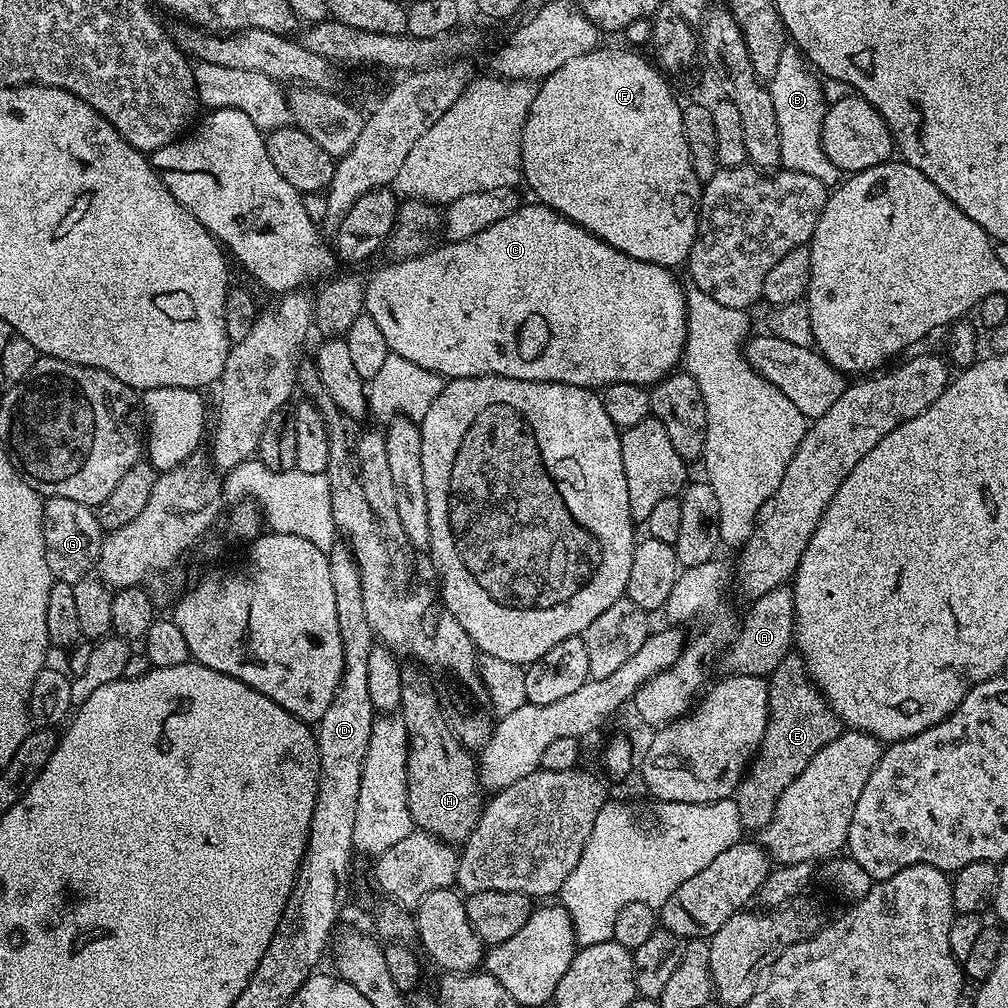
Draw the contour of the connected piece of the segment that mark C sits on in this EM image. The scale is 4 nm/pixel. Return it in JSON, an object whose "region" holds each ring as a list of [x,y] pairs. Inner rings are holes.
{"region":[[[539,202],[531,203],[521,203],[520,208],[511,212],[506,218],[502,218],[502,222],[494,222],[494,226],[486,226],[486,230],[482,230],[482,234],[474,234],[474,238],[444,242],[422,253],[421,256],[415,256],[409,260],[388,262],[385,268],[380,268],[372,277],[367,277],[364,286],[364,312],[370,318],[374,318],[374,323],[377,324],[378,330],[382,330],[382,335],[386,338],[386,346],[389,353],[394,356],[406,358],[408,362],[414,362],[414,366],[425,368],[431,372],[437,372],[440,376],[454,380],[458,378],[470,378],[471,376],[494,375],[505,376],[506,378],[518,378],[519,380],[550,382],[551,384],[573,384],[579,388],[591,388],[593,390],[603,390],[609,384],[617,384],[618,382],[630,382],[631,384],[643,384],[645,386],[657,384],[660,379],[667,376],[669,372],[673,371],[681,363],[684,355],[684,339],[686,338],[686,306],[684,305],[684,297],[686,292],[683,287],[680,289],[680,284],[676,281],[675,275],[677,273],[673,269],[663,268],[661,264],[651,264],[650,262],[642,262],[638,258],[630,258],[626,254],[614,250],[614,246],[610,246],[605,240],[599,240],[593,232],[587,232],[582,226],[578,226],[572,220],[568,220],[561,212],[555,212],[553,208],[548,208]]]}

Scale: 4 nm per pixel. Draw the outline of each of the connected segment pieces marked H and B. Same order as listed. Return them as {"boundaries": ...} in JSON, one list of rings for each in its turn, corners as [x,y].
{"boundaries":[[[[412,662],[405,663],[400,669],[400,677],[402,698],[398,716],[403,720],[408,735],[406,790],[410,818],[419,831],[428,832],[445,844],[463,845],[475,830],[486,803],[485,793],[480,787],[477,761],[473,753],[461,744],[454,730],[450,730],[447,718],[440,713],[436,690],[423,667]]],[[[789,42],[782,50],[778,68],[767,81],[770,98],[774,98],[774,115],[778,117],[780,162],[785,169],[810,174],[810,178],[818,178],[818,182],[835,186],[841,183],[842,173],[838,166],[834,166],[834,162],[830,162],[830,158],[826,158],[826,150],[822,146],[822,122],[826,111],[824,88],[819,84],[821,81],[811,74],[803,52]]]]}

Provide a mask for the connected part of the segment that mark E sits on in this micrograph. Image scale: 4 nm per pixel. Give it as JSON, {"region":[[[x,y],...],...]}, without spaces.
{"region":[[[789,652],[786,658],[782,658],[782,662],[778,662],[778,666],[774,666],[766,679],[766,734],[762,734],[760,748],[734,793],[740,827],[744,830],[759,830],[769,824],[778,806],[778,798],[786,790],[786,786],[790,786],[790,782],[794,782],[794,778],[798,778],[798,774],[802,774],[806,766],[810,766],[810,758],[814,758],[814,754],[818,754],[822,746],[837,740],[842,731],[838,714],[834,714],[824,693],[816,689],[799,652]]]}

